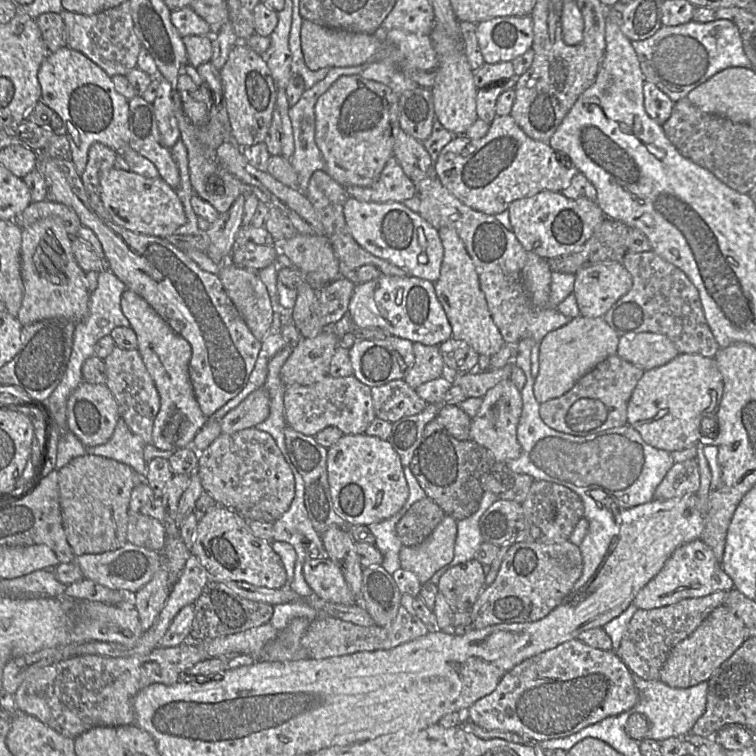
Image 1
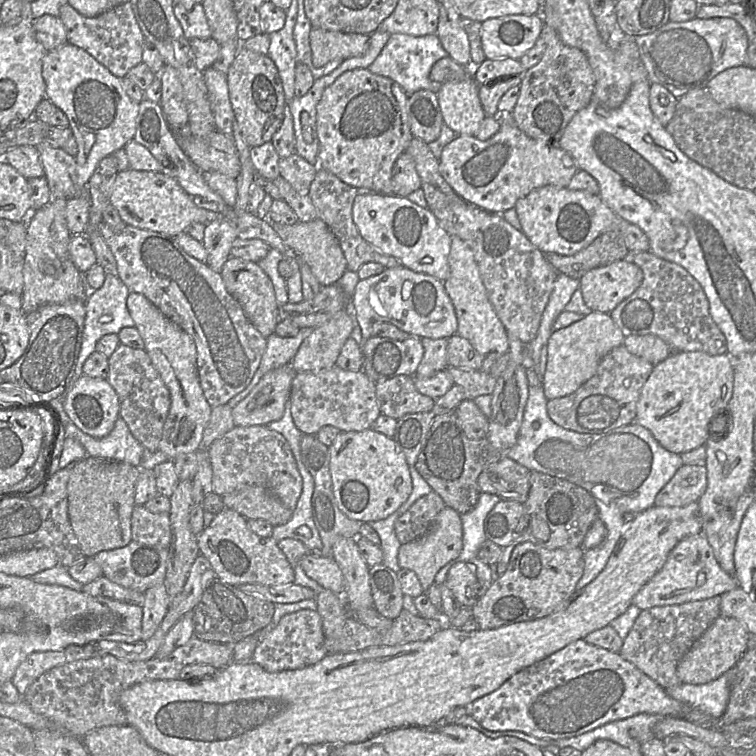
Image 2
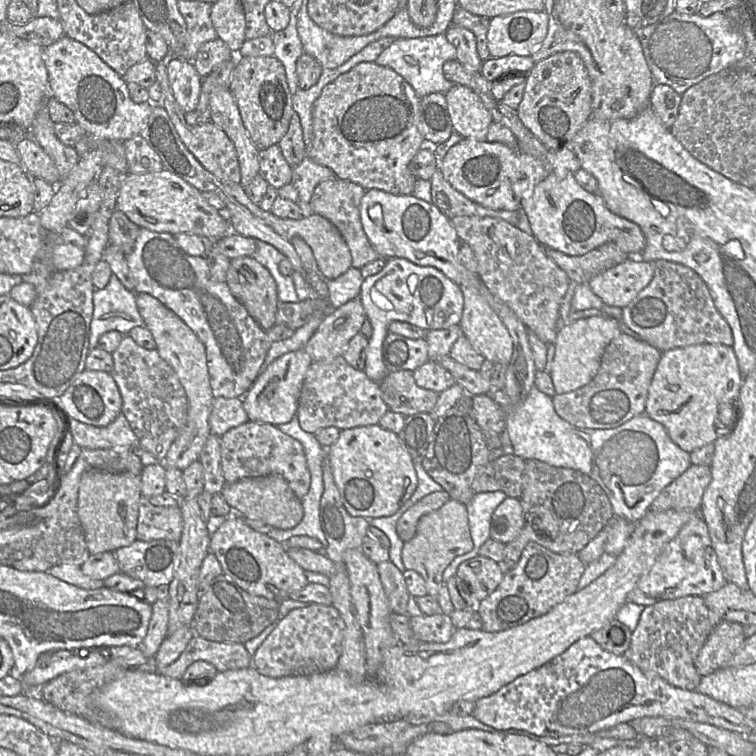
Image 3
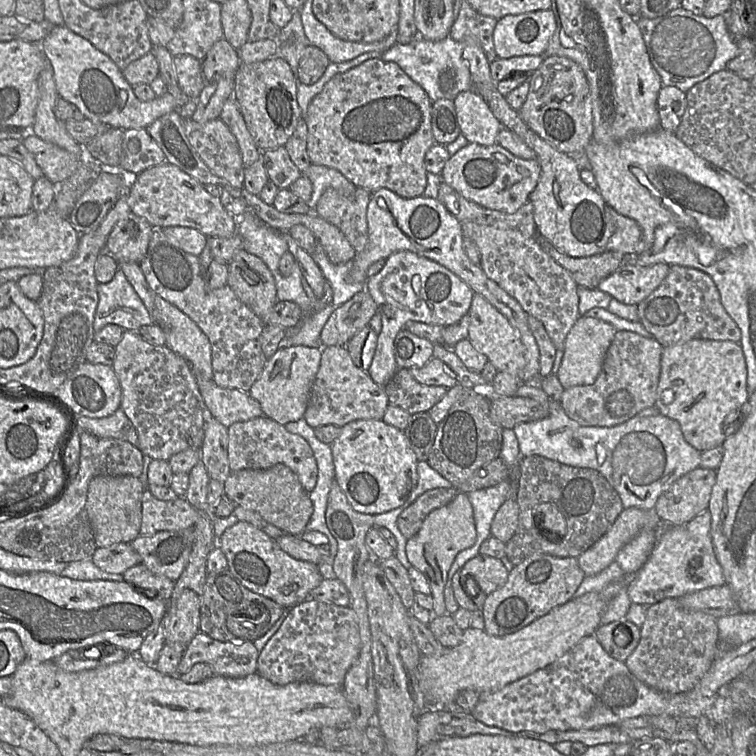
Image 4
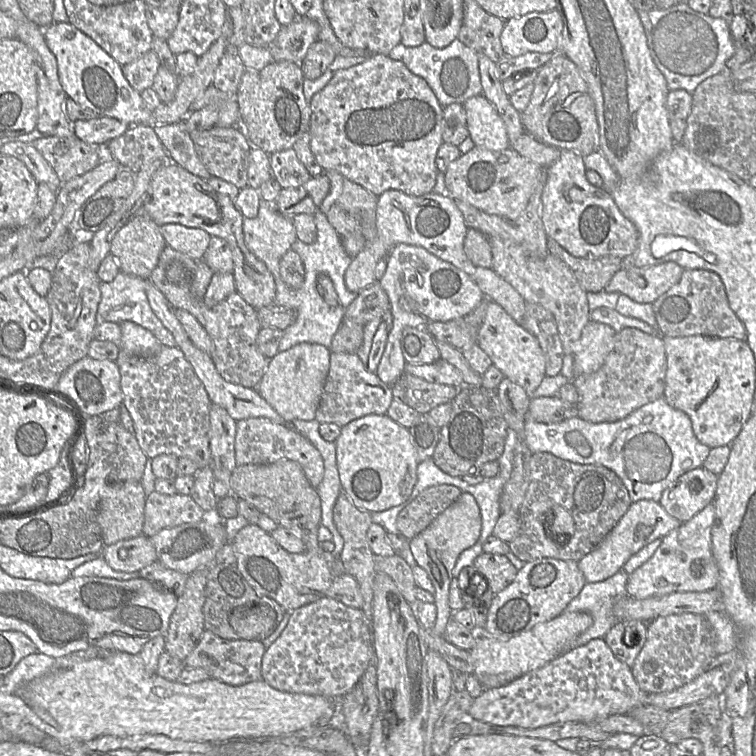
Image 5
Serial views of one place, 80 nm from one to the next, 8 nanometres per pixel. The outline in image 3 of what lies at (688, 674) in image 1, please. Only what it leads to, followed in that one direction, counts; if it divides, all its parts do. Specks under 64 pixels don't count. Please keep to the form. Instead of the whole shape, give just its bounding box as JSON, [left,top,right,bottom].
[695,620,745,677]

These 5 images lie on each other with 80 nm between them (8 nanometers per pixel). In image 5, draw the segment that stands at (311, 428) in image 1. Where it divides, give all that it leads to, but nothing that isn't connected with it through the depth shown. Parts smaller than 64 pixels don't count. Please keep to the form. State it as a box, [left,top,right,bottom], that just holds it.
[315,352,393,427]

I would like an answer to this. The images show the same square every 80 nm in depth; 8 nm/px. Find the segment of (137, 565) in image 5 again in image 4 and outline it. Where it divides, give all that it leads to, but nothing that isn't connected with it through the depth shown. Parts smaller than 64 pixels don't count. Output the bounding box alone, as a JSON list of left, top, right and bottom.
[91,542,141,574]

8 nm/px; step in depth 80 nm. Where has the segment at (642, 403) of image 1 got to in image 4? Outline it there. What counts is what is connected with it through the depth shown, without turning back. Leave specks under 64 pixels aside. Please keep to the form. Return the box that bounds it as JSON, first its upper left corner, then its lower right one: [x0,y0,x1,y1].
[655,339,749,452]

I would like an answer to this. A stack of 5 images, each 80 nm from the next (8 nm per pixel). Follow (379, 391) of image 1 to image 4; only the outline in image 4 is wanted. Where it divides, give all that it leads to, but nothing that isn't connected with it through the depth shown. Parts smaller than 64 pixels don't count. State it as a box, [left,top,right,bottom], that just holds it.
[384,368,448,414]

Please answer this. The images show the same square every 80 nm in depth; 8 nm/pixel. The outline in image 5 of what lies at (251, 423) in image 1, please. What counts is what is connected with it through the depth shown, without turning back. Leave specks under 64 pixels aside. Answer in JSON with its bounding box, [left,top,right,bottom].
[256,342,331,424]

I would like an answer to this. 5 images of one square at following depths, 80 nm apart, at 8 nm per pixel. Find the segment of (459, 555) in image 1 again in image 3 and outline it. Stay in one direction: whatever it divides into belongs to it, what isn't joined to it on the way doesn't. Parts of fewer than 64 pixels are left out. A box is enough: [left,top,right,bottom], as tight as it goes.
[443,491,507,581]

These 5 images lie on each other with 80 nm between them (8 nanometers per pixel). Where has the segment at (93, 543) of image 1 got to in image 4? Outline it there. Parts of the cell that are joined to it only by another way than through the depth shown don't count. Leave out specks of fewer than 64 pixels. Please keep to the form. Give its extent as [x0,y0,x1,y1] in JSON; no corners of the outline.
[85,476,144,548]

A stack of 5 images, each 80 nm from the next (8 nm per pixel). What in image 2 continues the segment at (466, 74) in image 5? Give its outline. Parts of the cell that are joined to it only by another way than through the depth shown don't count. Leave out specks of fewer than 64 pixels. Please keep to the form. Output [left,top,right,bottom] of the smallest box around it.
[367,33,447,94]

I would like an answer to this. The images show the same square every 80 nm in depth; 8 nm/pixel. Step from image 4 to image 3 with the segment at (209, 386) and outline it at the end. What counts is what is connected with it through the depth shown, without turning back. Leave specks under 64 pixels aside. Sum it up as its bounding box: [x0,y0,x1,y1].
[209,397,249,436]

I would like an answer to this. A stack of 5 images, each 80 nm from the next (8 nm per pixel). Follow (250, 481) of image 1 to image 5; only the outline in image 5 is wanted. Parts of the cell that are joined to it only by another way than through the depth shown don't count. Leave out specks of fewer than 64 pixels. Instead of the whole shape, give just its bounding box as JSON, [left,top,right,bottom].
[235,417,324,488]

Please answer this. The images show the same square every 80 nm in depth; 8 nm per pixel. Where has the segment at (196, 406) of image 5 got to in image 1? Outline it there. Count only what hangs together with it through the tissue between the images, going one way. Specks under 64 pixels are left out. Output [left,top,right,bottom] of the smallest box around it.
[104,346,160,444]

